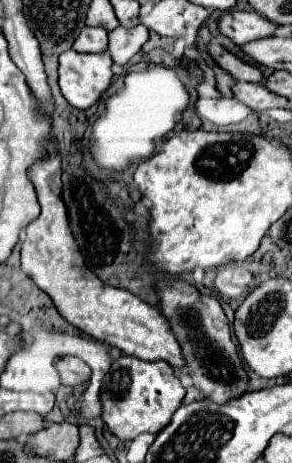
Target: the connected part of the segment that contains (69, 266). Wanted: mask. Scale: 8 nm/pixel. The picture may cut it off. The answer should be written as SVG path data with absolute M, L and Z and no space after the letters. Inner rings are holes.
M52 148L46 160L30 168L30 180L38 192L42 212L26 228L26 240L22 244L22 270L52 298L60 316L84 334L142 360L166 360L174 368L184 366L180 346L170 332L166 318L162 318L156 308L126 290L116 290L114 286L104 284L96 274L86 270L84 258L68 226L66 206L60 196L60 174L60 156Z

